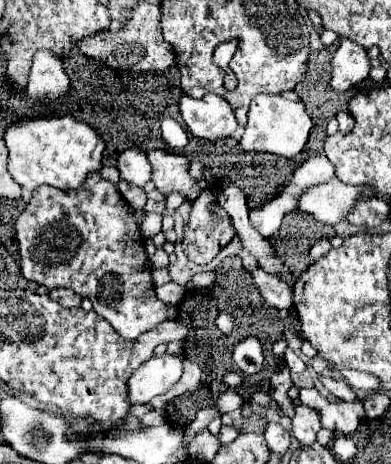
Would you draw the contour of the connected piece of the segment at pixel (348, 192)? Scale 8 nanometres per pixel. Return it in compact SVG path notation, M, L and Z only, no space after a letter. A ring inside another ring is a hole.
M331 178L325 184L317 184L299 196L299 210L313 216L323 224L335 224L347 218L357 196L373 196L369 186L349 186L339 178Z

